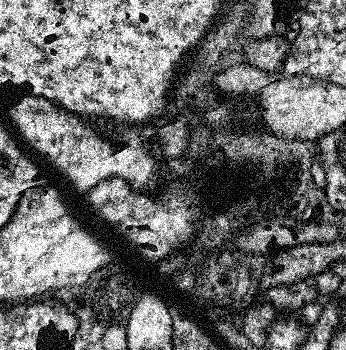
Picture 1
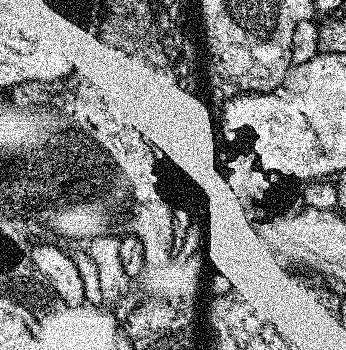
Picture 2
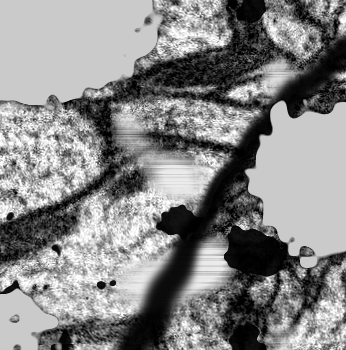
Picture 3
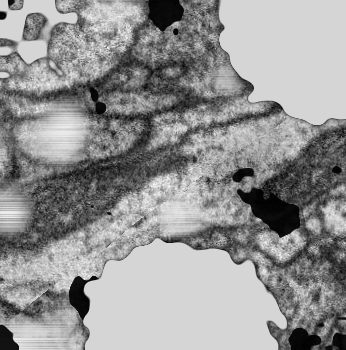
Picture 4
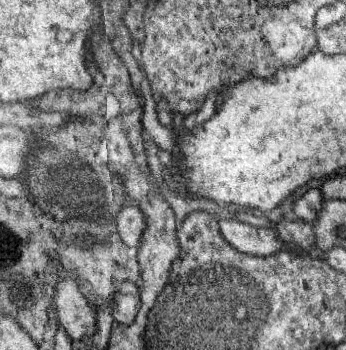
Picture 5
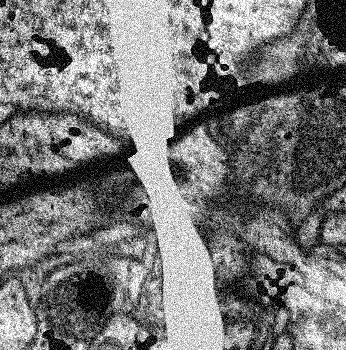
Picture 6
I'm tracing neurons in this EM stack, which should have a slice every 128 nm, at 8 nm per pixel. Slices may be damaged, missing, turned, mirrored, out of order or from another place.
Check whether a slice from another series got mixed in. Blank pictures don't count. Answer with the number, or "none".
none

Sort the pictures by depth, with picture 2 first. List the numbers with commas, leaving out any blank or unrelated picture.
2, 5, 4, 3, 1, 6

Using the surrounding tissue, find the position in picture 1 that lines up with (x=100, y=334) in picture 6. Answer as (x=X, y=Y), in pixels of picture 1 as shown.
(x=137, y=322)

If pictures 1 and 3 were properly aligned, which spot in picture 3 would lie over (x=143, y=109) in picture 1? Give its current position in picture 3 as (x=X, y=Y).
(x=178, y=100)

